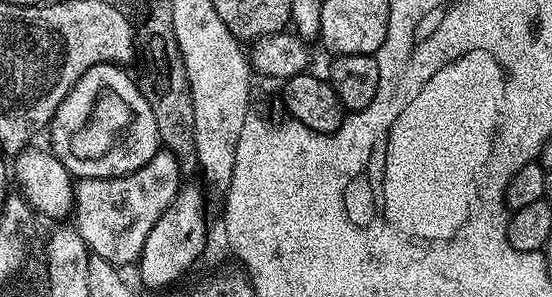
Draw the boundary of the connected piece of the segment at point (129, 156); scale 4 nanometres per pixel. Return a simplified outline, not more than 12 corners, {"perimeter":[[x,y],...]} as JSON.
{"perimeter":[[98,62],[54,112],[69,173],[117,178],[161,149],[127,69]]}

